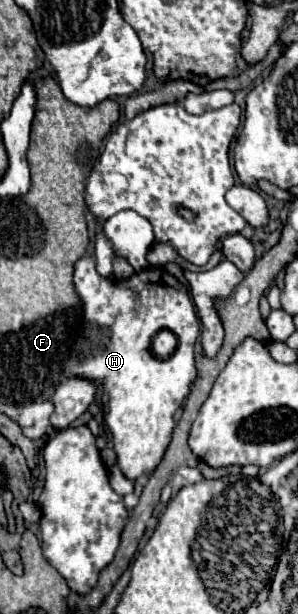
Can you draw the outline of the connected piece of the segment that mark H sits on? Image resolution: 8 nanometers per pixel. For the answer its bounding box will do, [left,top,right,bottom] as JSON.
[64,253,200,481]

